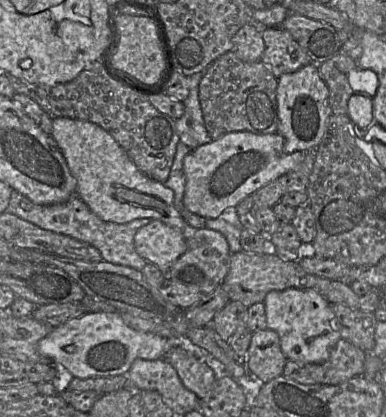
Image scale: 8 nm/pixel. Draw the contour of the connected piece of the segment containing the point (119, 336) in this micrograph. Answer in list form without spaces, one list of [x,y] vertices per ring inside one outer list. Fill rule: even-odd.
[[[87,312],[79,317],[72,318],[62,325],[54,327],[53,330],[43,338],[37,345],[38,352],[52,364],[60,364],[73,378],[89,379],[94,377],[117,376],[127,374],[135,359],[156,360],[164,358],[165,355],[175,347],[182,347],[192,353],[196,358],[206,362],[215,372],[215,378],[231,376],[224,365],[214,358],[207,350],[196,346],[189,340],[181,338],[167,338],[157,334],[135,330],[126,325],[119,313],[116,312]],[[73,345],[74,351],[67,351],[67,346]]]

